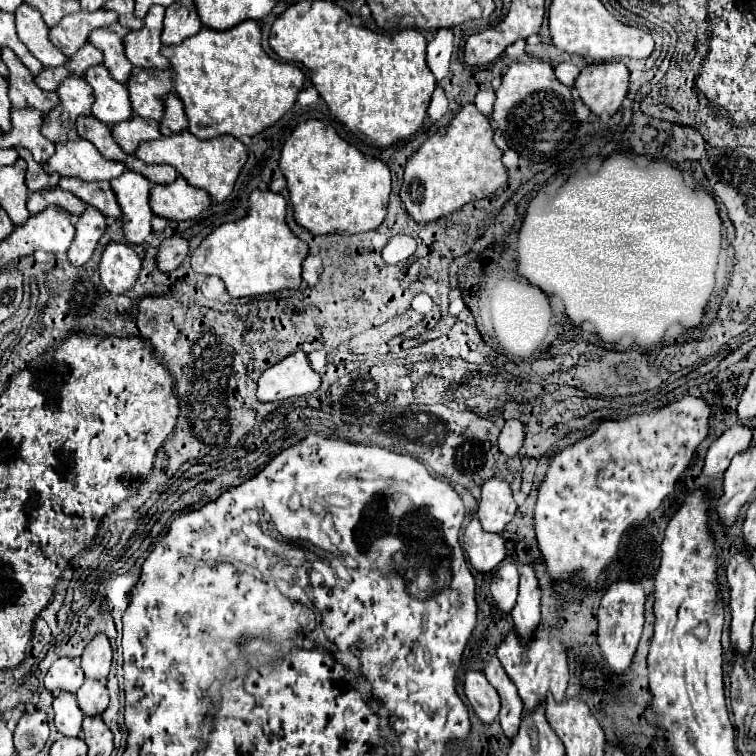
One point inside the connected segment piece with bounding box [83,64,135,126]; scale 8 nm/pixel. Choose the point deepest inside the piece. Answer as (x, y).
(111, 105)

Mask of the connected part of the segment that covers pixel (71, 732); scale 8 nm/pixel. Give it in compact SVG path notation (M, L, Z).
M59 692L53 700L53 712L55 712L55 728L63 736L77 738L81 736L81 722L83 714L75 702L75 696L69 692Z

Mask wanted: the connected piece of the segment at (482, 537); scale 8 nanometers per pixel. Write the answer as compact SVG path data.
M477 518L469 522L463 534L463 548L471 566L481 574L491 574L505 560L505 540L499 534L485 532Z

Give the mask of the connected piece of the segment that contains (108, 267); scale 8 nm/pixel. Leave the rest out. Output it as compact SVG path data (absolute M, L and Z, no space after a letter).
M111 242L99 264L101 282L111 294L125 294L131 290L141 272L141 258L129 244Z

